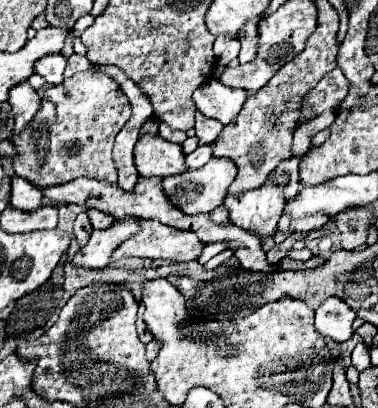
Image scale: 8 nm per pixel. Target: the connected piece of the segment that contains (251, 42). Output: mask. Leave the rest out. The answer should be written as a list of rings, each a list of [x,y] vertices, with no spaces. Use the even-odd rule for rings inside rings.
[[[251,19],[251,23],[243,25],[243,31],[239,31],[239,41],[241,41],[241,53],[239,53],[239,63],[249,63],[257,55],[257,23],[259,19]]]

